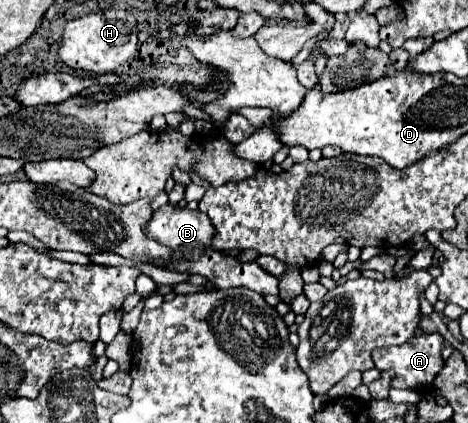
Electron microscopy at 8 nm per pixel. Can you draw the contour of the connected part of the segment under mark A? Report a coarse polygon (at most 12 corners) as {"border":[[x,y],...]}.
{"border":[[441,334],[373,350],[391,388],[427,390],[443,368]]}

